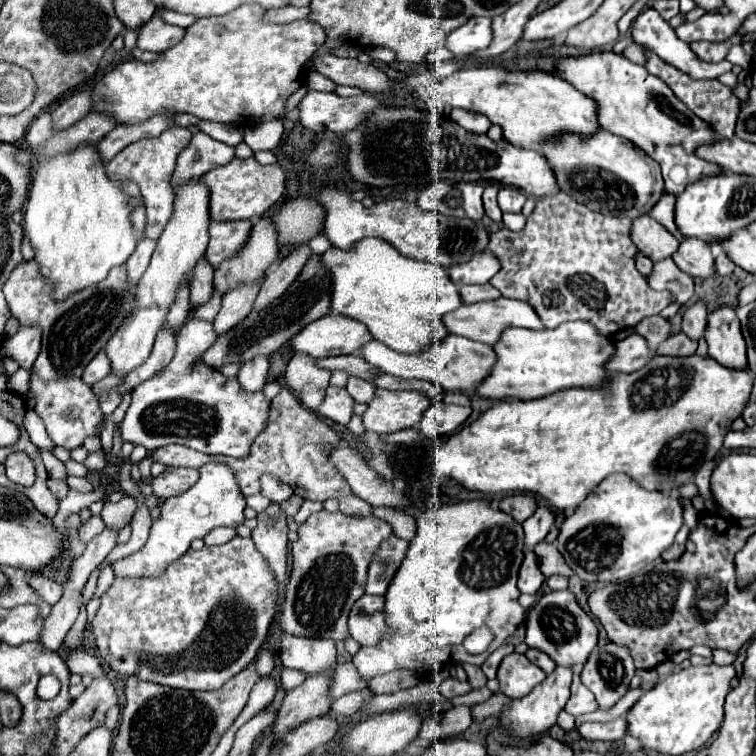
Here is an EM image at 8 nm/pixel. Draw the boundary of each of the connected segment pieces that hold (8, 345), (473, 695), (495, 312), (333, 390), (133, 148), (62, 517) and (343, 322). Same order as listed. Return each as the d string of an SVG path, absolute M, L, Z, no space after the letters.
M20 325L12 337L4 339L2 349L10 357L14 357L20 363L20 367L32 369L32 363L40 351L40 337L42 337L42 331L38 327Z
M483 687L482 689L473 690L468 694L453 698L452 704L454 706L460 704L474 706L488 700L492 695L493 693L487 687Z
M500 297L496 301L482 301L482 303L474 303L474 305L462 305L460 309L448 313L444 317L444 323L448 327L450 333L454 335L462 335L480 343L498 343L498 337L502 335L504 329L508 327L526 327L526 329L544 329L542 321L538 319L536 311L530 307L530 303L526 301L518 301L518 299L506 299Z
M330 385L326 389L326 397L324 397L318 413L340 425L348 425L348 421L352 417L352 407L354 407L354 399L348 395L348 391L344 387Z
M172 127L170 131L164 131L160 137L154 139L142 139L136 141L132 145L128 145L126 149L122 149L108 165L106 165L106 173L112 181L134 181L140 191L142 197L146 201L146 211L148 211L148 223L146 223L146 231L142 237L146 239L158 239L166 227L166 223L172 217L172 203L174 203L174 191L170 189L170 177L172 171L176 167L176 157L182 149L188 147L192 139L190 129L186 127Z
M100 485L96 491L90 491L90 493L80 493L80 491L70 489L68 495L66 495L64 499L60 499L60 509L58 509L58 513L56 513L56 527L58 527L60 531L64 531L64 529L66 529L64 521L66 521L66 517L68 517L70 513L78 513L80 509L90 507L90 503L100 501L100 499L104 499L104 497L106 497L106 487L102 487L102 485Z
M328 313L304 327L290 343L294 351L304 351L310 357L320 359L330 355L356 353L372 339L374 337L366 331L364 323L358 323L346 315Z

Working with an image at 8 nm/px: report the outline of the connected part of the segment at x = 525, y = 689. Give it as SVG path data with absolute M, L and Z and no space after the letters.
M510 653L502 659L496 679L500 681L500 691L512 699L528 695L538 683L546 679L546 673L538 665L530 663L526 655Z

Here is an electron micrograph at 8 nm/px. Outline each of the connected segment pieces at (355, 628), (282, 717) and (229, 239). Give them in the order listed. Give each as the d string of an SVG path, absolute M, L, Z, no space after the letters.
M362 595L350 611L348 629L360 645L376 645L386 633L384 597Z
M332 671L328 675L306 677L306 681L300 687L288 691L278 711L278 717L272 725L272 733L276 737L282 737L294 727L314 717L326 715L332 705L332 699L328 697L330 685L332 685Z
M210 221L210 243L206 249L206 259L212 267L222 263L222 259L230 259L230 255L236 255L250 237L252 223L250 221L228 221L218 223Z

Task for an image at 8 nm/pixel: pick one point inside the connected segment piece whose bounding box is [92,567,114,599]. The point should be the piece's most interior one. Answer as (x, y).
(105, 580)

